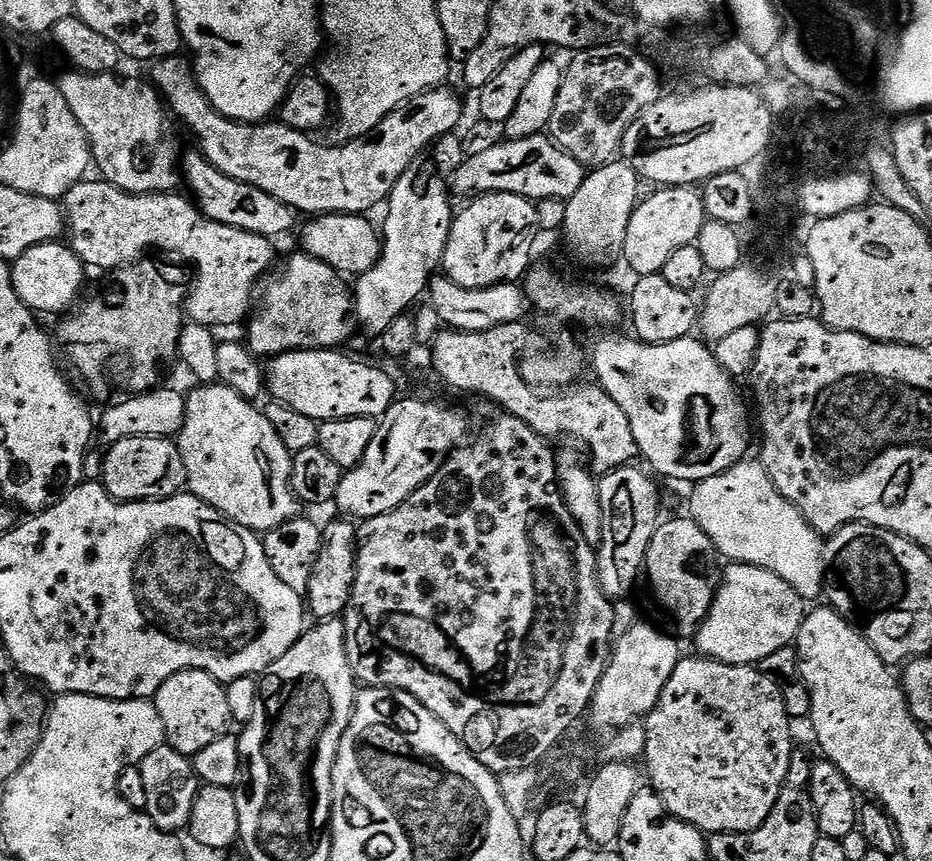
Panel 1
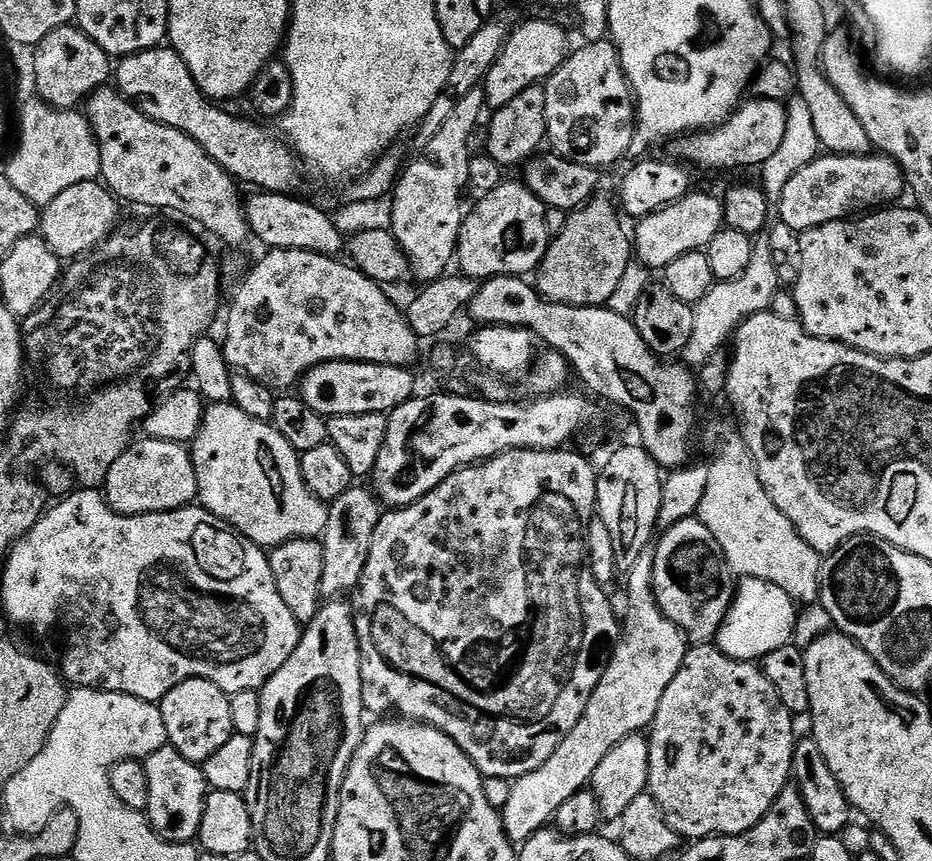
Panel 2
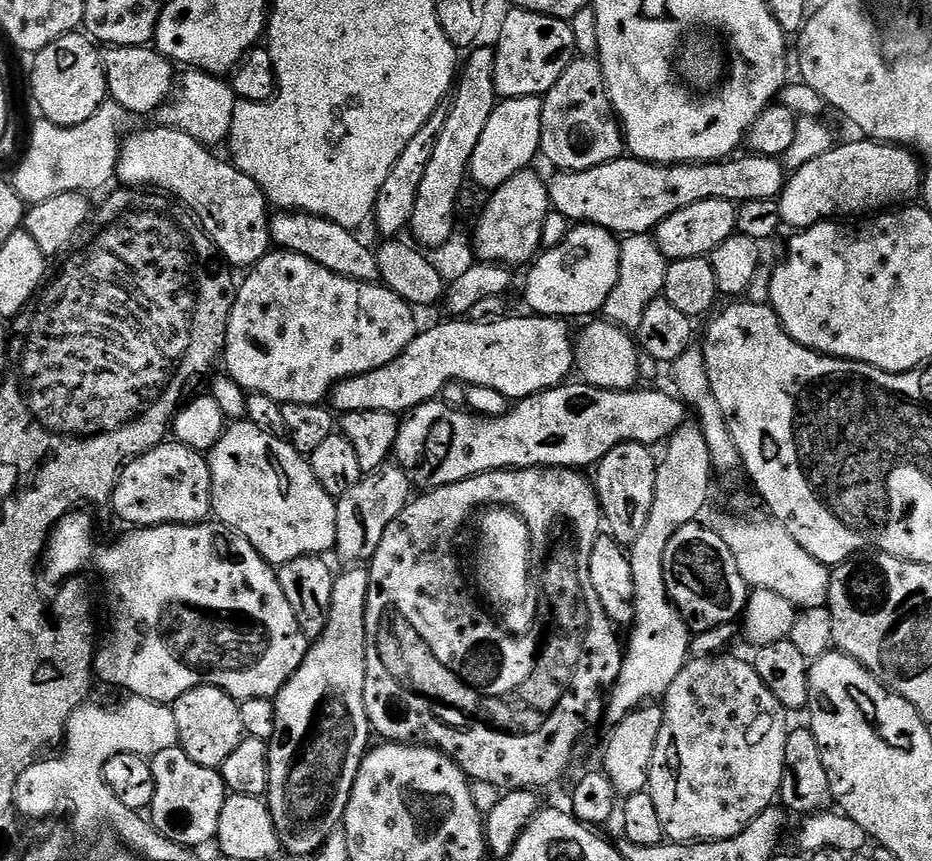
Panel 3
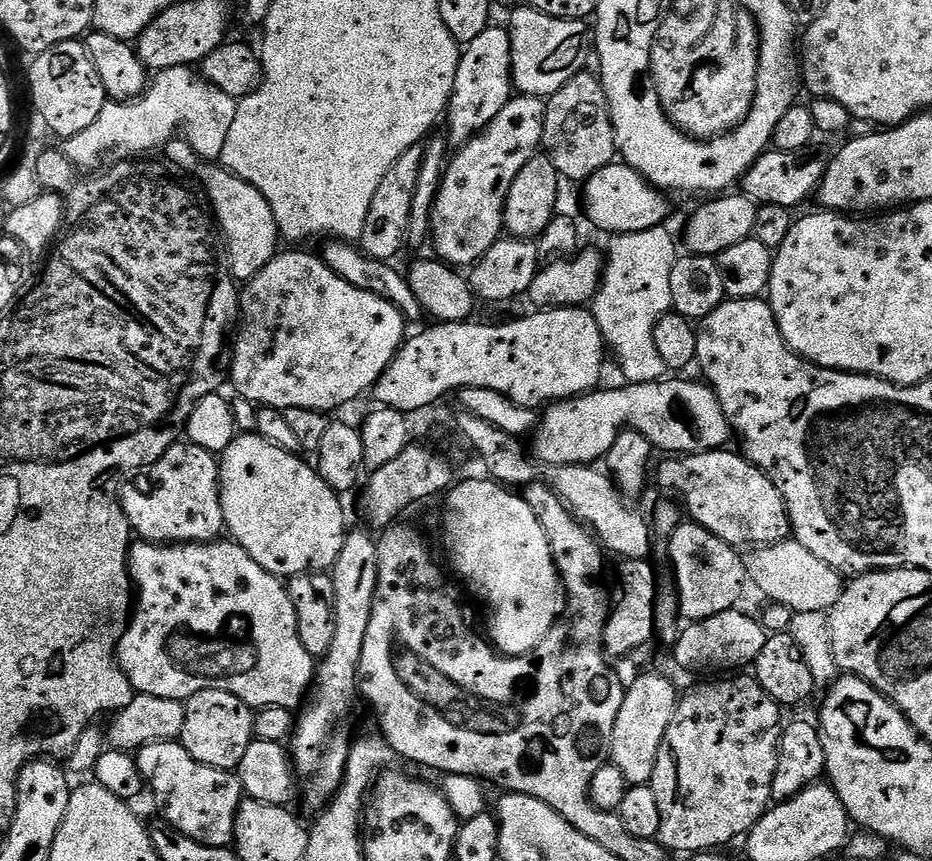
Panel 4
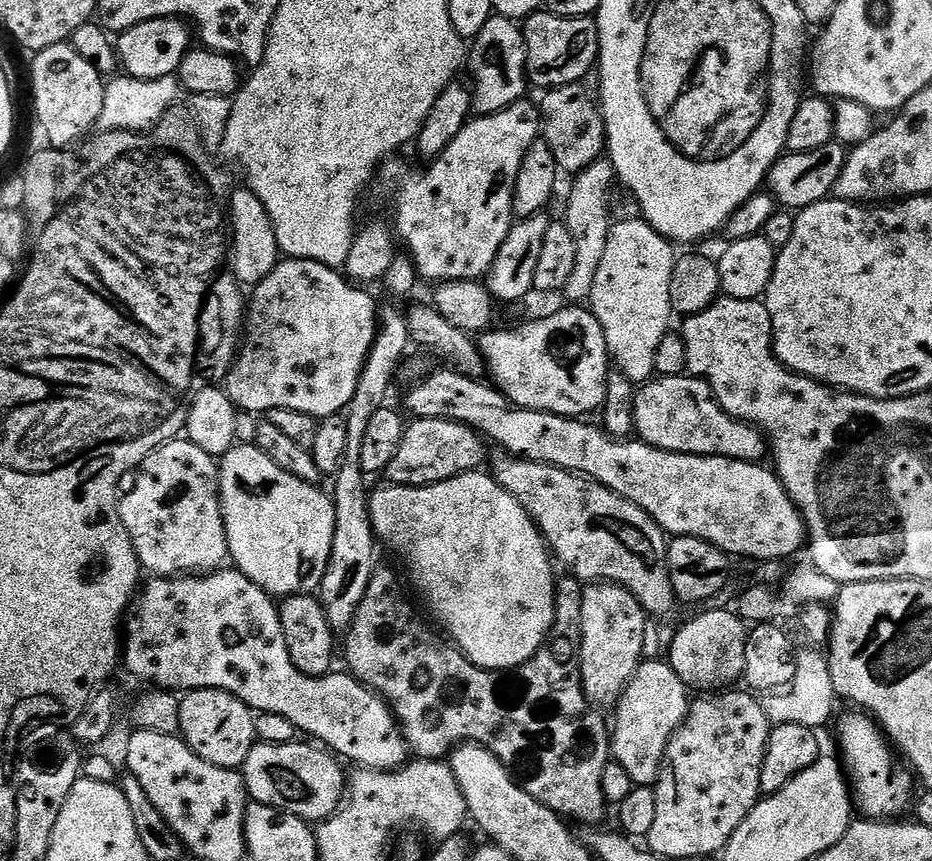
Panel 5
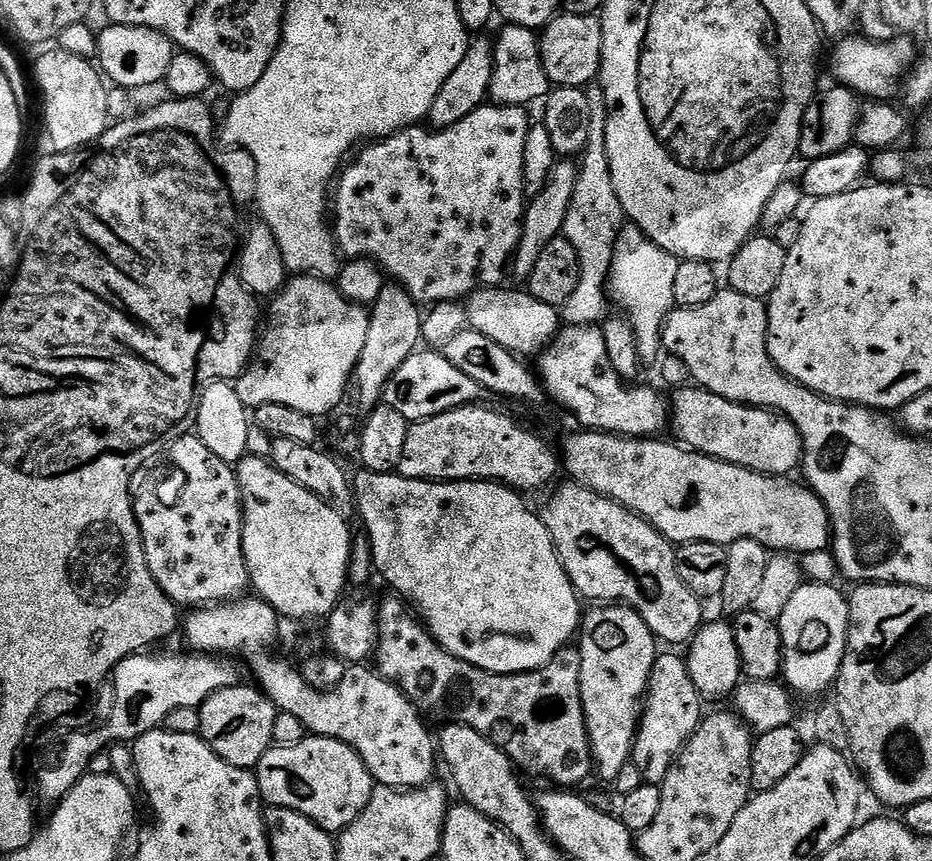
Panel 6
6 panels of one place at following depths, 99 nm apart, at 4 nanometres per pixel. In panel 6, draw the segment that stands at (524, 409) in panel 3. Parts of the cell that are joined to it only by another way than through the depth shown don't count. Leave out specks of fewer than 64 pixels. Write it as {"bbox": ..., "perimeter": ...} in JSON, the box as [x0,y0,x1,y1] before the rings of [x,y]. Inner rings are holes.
{"bbox":[670,386,804,477],"perimeter":[[[685,386],[670,400],[670,428],[676,431],[675,439],[683,447],[700,452],[703,456],[712,456],[715,460],[725,460],[734,466],[759,472],[761,476],[791,477],[792,471],[801,467],[804,459],[804,447],[798,430],[786,417],[766,408],[751,408],[748,404],[735,404],[713,392],[705,392],[699,386]]]}

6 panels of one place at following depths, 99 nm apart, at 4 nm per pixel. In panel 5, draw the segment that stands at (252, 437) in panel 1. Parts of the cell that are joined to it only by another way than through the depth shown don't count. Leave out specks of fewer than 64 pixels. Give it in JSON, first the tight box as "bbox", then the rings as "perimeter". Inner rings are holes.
{"bbox":[219,443,335,598],"perimeter":[[[237,443],[222,457],[219,461],[219,466],[220,505],[222,506],[222,514],[224,515],[224,525],[226,526],[228,555],[236,571],[243,574],[246,578],[250,578],[250,582],[257,584],[263,592],[268,593],[273,598],[303,596],[315,593],[319,589],[322,578],[328,569],[331,546],[334,544],[335,506],[333,504],[333,497],[327,491],[324,493],[322,490],[323,487],[302,482],[302,478],[294,478],[294,474],[286,474],[286,470],[282,470],[282,466],[277,466],[271,458],[266,458],[266,454],[262,454],[262,450],[258,450],[255,444]]]}

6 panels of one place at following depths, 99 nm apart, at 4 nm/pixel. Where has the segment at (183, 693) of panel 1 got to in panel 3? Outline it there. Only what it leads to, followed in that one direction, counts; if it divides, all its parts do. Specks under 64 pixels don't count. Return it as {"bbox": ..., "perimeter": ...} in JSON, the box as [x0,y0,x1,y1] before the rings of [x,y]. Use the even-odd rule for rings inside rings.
{"bbox":[171,684,246,769],"perimeter":[[[204,684],[190,690],[174,701],[171,710],[174,722],[178,725],[178,746],[191,760],[198,762],[198,766],[220,769],[226,758],[230,758],[230,754],[238,750],[246,735],[239,703],[221,688]]]}

